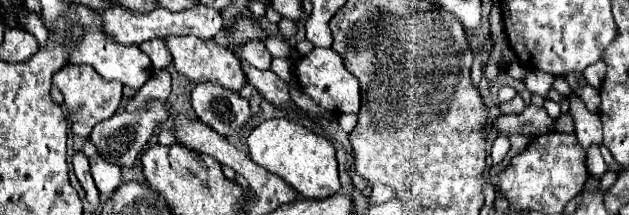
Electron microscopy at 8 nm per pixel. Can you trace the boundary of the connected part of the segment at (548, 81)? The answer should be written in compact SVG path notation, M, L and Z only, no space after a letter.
M528 72L526 74L526 78L524 78L524 84L526 84L526 88L530 90L530 94L538 94L538 96L542 96L544 100L548 100L548 92L552 90L552 84L554 84L554 80L552 80L552 76L548 76L548 74L544 74L544 72Z

